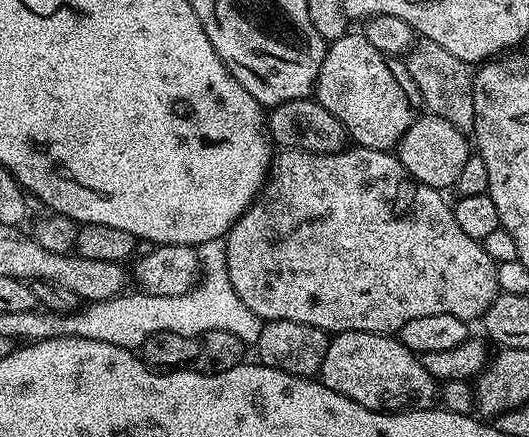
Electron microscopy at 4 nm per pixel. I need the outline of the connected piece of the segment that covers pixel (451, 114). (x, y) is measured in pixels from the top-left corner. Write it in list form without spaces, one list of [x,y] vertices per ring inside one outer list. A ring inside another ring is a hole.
[[[429,40],[418,44],[406,58],[405,64],[409,75],[413,75],[413,83],[417,83],[417,91],[421,91],[426,112],[430,116],[440,117],[453,123],[453,127],[457,127],[457,131],[465,135],[474,134],[473,83],[475,79],[472,66],[468,62],[457,59],[457,55],[445,51],[445,47],[437,47]]]

